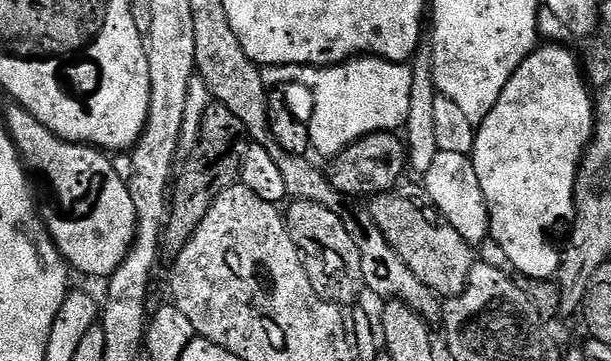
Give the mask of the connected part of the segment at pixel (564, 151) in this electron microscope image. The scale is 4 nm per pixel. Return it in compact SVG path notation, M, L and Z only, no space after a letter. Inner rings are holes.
M546 43L529 53L524 63L516 67L512 79L508 79L504 91L500 91L500 99L496 99L496 107L492 107L488 119L477 126L474 134L472 160L488 207L490 237L510 260L509 268L534 281L546 281L549 277L551 280L560 267L562 255L559 246L550 242L550 232L561 221L569 222L574 216L578 169L594 134L592 90L579 58L577 61L565 48L562 43Z

